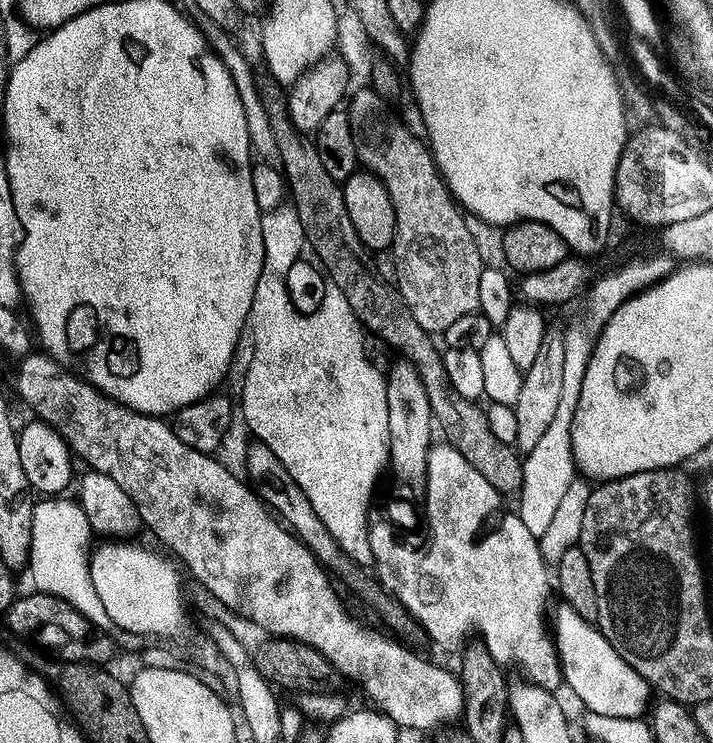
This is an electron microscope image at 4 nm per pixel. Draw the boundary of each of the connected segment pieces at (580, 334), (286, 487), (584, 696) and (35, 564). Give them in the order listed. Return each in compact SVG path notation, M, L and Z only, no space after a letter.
M571 328L566 331L566 366L562 366L562 382L564 389L562 390L561 401L558 402L557 413L553 421L550 422L550 430L546 430L546 434L542 434L538 445L534 446L534 450L530 450L524 457L524 484L521 486L518 499L520 499L520 508L518 507L518 515L522 518L522 526L526 526L526 530L530 530L530 534L536 537L546 534L547 527L556 513L560 499L566 495L566 490L570 486L572 480L577 479L578 469L576 459L572 457L572 415L578 406L578 398L582 390L582 378L586 374L586 366L592 357L594 347L593 333L588 333L584 328Z
M252 442L248 448L246 480L265 505L312 551L321 568L331 573L337 581L340 579L358 599L365 600L370 607L376 608L377 614L393 628L393 630L391 629L393 633L408 632L414 628L414 621L408 609L403 608L399 600L381 588L380 581L365 565L357 564L356 561L348 557L347 552L340 549L338 542L330 534L330 530L326 530L322 518L318 518L318 514L314 514L314 506L310 506L310 498L306 498L306 494L294 482L294 478L290 478L286 466L282 466L282 462L278 462L278 458L274 458L274 450L270 450L259 442Z
M562 602L559 607L553 609L554 626L552 625L552 637L556 645L556 653L560 660L560 669L563 683L569 688L582 703L588 707L587 711L593 716L605 716L615 720L634 720L643 717L649 711L648 694L650 687L638 674L638 670L631 668L618 654L618 650L604 637L595 623L586 621L576 613L569 604Z
M64 496L44 498L32 508L31 554L29 556L29 573L32 572L37 591L60 597L67 604L87 617L96 627L106 628L111 620L100 610L97 602L97 590L89 574L92 545L92 531L89 519L77 501L64 499Z

